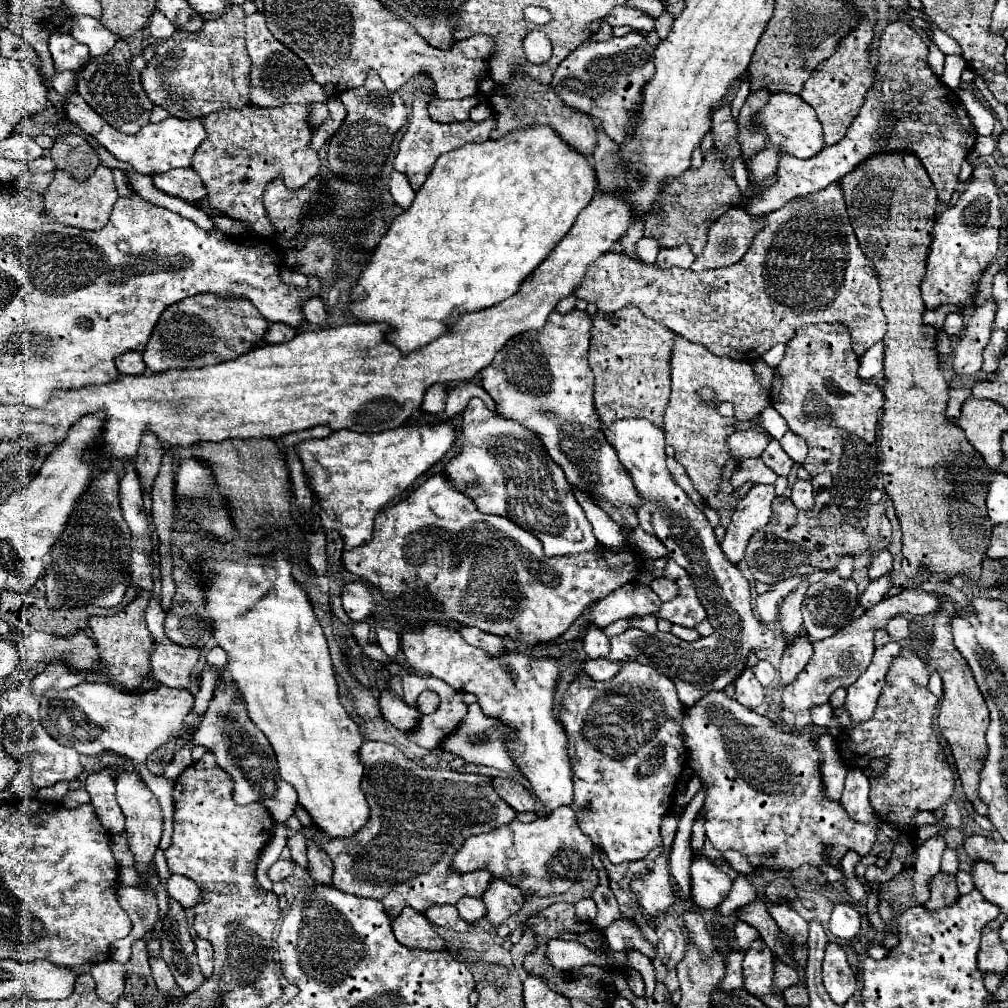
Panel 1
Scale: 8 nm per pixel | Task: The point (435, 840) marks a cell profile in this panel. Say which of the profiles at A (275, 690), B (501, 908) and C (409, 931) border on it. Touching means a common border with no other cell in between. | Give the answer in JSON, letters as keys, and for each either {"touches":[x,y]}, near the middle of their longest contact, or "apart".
{"A":{"touches":[365,798]},"B":{"touches":[486,888]},"C":{"touches":[411,908]}}

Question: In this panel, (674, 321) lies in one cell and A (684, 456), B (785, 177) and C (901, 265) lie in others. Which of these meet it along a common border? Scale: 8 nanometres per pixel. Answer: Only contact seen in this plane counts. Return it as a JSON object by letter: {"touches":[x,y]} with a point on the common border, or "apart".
{"A":{"touches":[710,350]},"B":{"touches":[798,196]},"C":{"touches":[865,256]}}

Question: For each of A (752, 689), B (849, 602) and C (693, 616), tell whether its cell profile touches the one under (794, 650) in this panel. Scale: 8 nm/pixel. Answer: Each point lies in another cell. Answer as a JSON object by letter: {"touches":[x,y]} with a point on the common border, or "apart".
{"A":"apart","B":{"touches":[808,636]},"C":"apart"}

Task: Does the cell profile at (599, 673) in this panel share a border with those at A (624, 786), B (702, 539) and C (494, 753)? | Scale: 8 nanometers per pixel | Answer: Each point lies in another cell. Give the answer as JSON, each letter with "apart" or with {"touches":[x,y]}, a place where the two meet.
{"A":{"touches":[595,680]},"B":{"touches":[613,661]},"C":"apart"}

